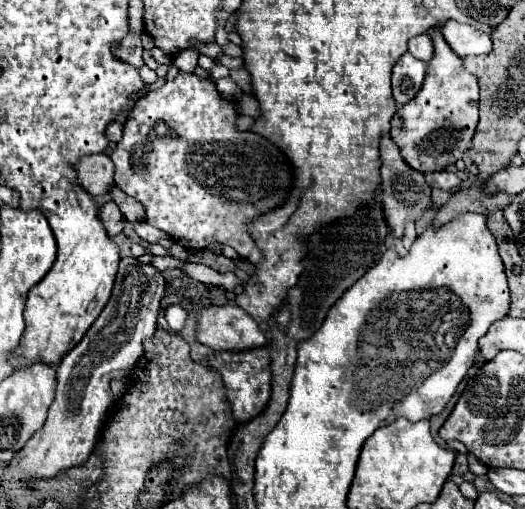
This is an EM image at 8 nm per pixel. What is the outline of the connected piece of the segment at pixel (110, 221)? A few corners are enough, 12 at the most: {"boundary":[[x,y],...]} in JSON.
{"boundary":[[113,200],[101,206],[109,236],[123,232],[125,224]]}

